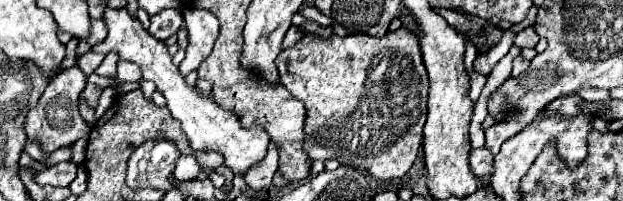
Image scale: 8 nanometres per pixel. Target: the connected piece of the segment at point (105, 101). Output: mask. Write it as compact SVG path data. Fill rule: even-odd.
M109 89L103 91L96 107L93 107L93 111L95 111L95 119L99 119L107 109L109 109L111 103L113 103L113 99L115 97L109 96Z

